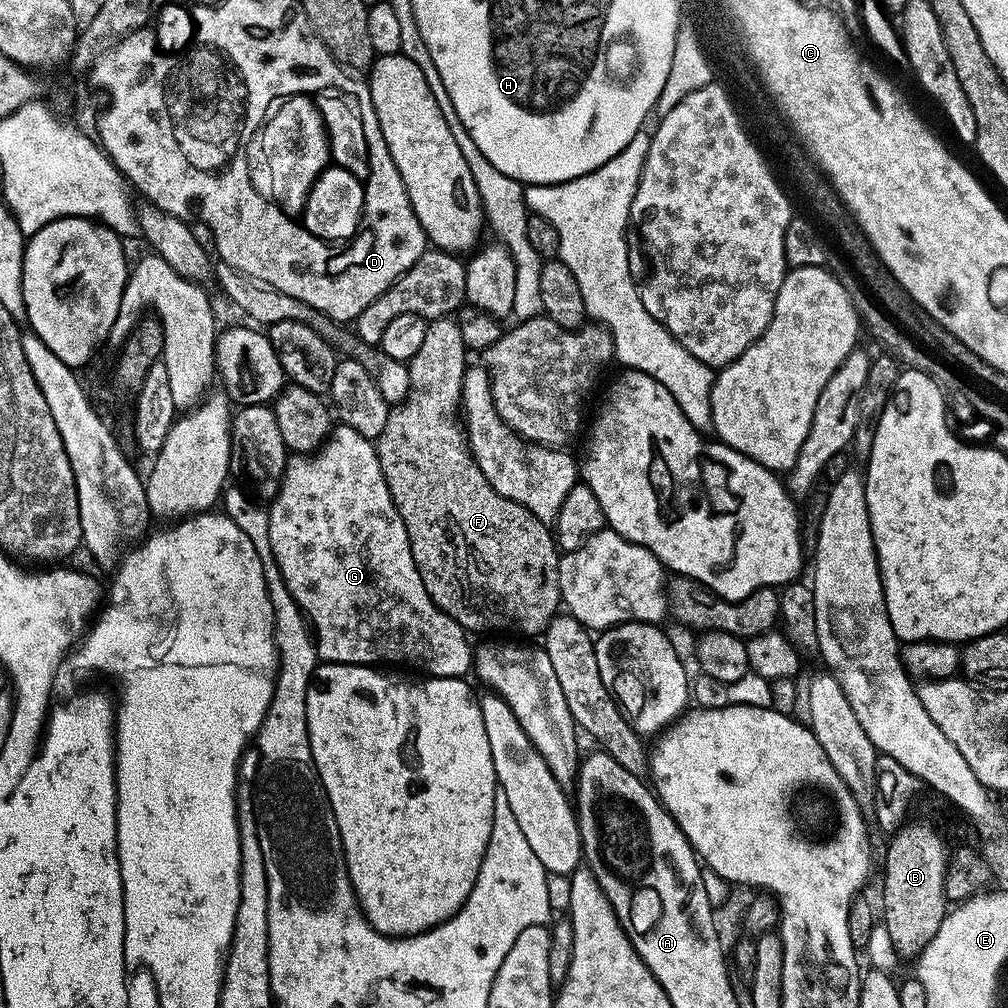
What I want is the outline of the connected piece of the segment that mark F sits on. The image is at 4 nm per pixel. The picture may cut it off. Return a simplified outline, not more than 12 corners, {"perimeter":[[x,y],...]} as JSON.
{"perimeter":[[427,321],[376,439],[426,594],[465,633],[561,611],[553,529],[490,486],[466,347]]}

